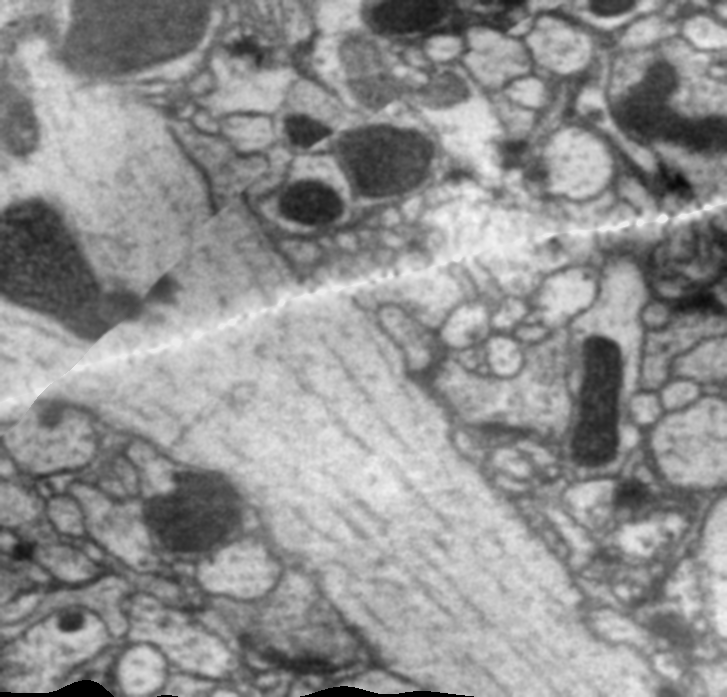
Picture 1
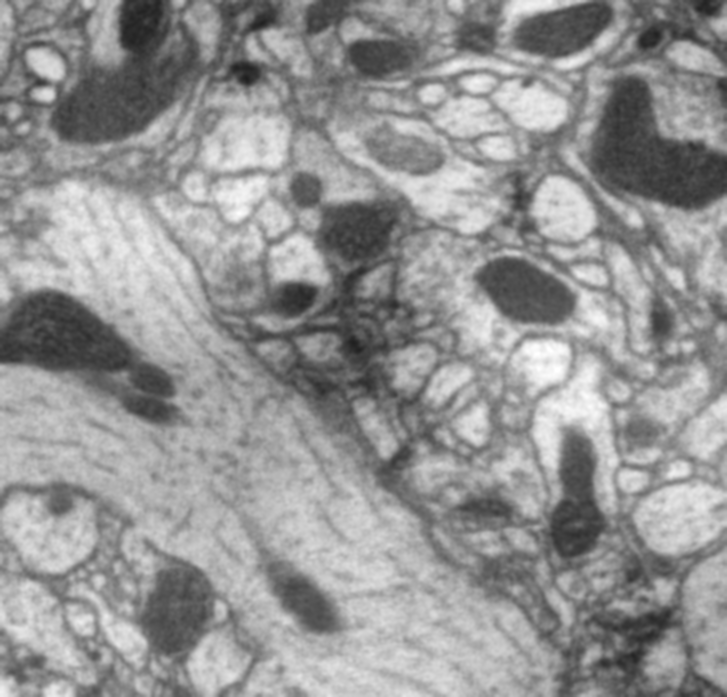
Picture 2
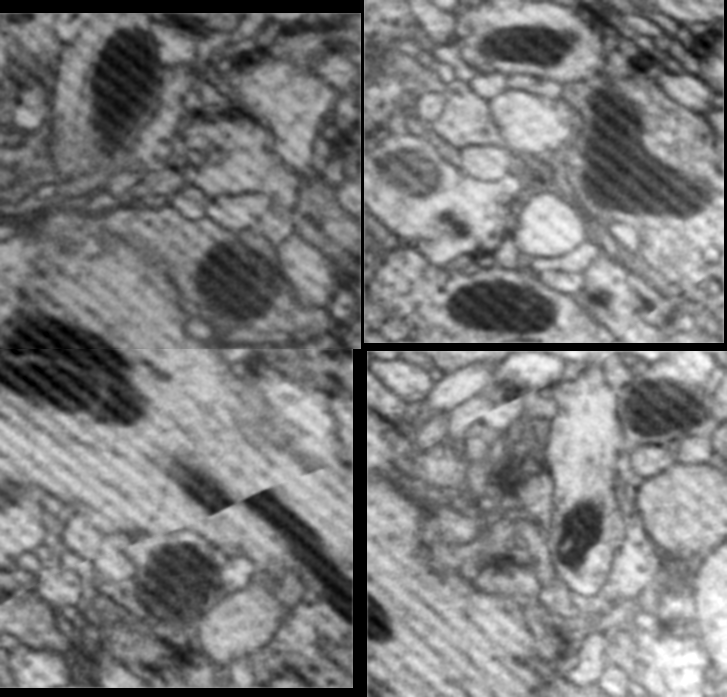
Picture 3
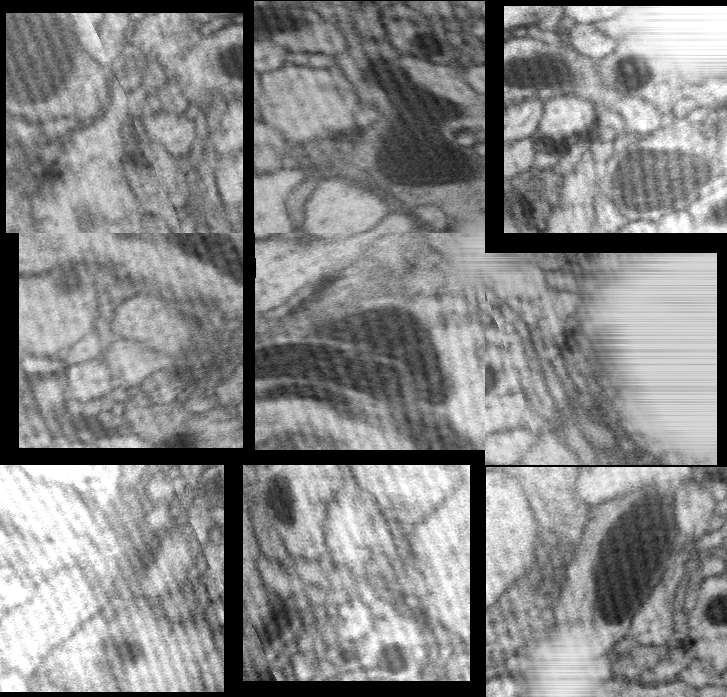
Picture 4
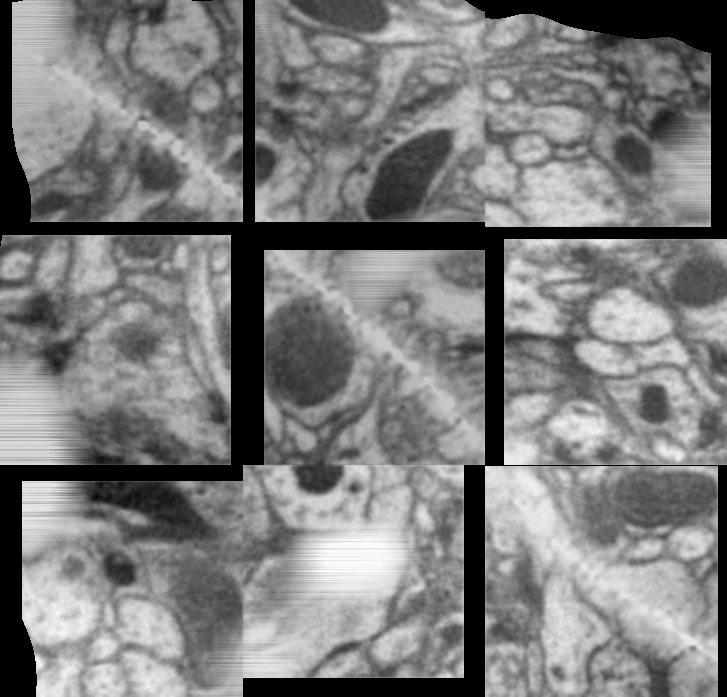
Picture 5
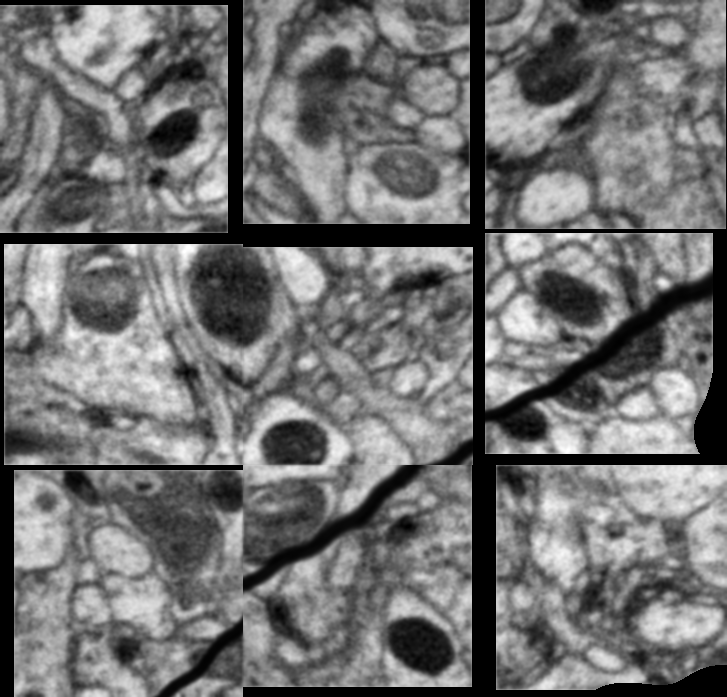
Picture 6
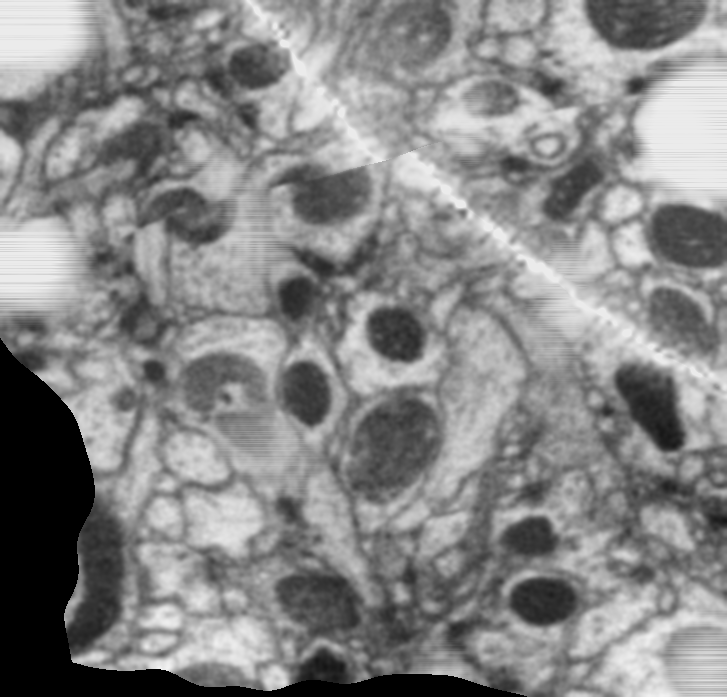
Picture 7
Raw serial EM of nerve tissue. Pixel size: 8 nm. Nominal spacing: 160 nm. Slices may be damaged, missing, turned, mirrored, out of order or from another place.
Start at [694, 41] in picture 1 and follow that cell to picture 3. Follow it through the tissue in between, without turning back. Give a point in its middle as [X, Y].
[690, 91]

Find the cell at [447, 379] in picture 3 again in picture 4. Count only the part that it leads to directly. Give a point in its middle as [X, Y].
[522, 121]

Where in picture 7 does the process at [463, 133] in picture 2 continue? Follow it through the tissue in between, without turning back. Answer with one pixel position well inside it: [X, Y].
[518, 8]

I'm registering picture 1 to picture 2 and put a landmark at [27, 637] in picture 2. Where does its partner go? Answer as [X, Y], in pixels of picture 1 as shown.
[11, 528]

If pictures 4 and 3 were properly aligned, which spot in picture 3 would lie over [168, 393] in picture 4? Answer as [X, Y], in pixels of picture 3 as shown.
[151, 613]

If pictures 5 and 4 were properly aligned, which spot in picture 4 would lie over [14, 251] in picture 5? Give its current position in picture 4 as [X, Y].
[504, 672]

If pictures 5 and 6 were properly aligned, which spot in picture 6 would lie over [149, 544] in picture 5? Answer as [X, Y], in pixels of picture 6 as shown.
[116, 485]

